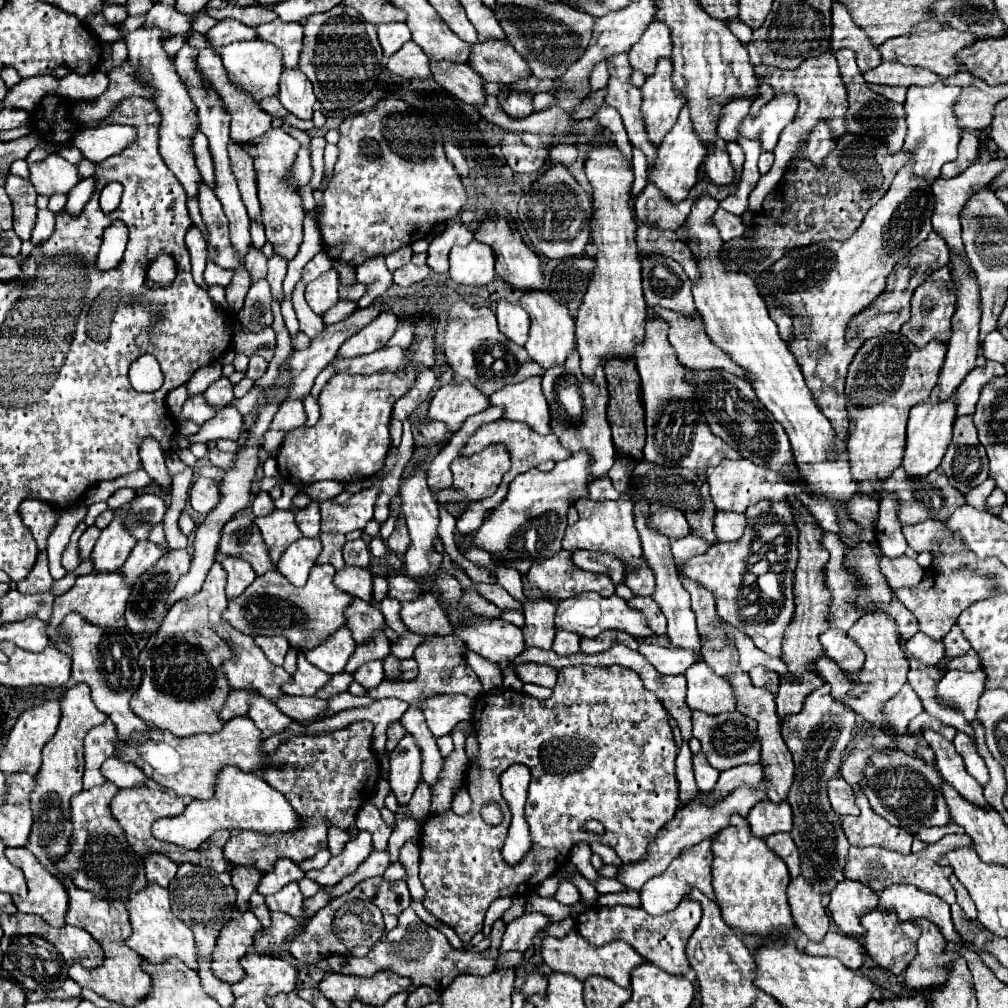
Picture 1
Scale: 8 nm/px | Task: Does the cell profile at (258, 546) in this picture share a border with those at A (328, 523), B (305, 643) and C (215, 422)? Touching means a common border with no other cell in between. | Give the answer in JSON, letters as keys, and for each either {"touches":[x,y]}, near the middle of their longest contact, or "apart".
{"A":"apart","B":{"touches":[265,572]},"C":"apart"}

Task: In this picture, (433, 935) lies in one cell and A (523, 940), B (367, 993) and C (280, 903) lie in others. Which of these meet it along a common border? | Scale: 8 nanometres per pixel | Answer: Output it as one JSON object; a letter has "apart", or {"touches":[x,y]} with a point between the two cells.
{"A":{"touches":[501,938]},"B":{"touches":[384,972]},"C":"apart"}

